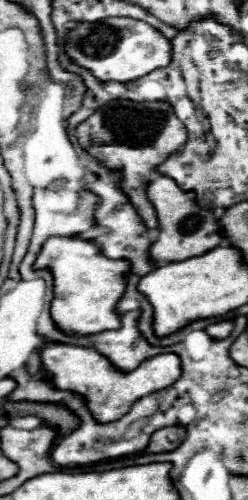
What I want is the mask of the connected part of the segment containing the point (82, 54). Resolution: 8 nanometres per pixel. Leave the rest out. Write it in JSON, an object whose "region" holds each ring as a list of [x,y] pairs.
{"region":[[[108,17],[96,23],[80,23],[68,33],[66,51],[72,61],[90,69],[96,79],[120,83],[140,79],[172,61],[172,43],[146,21],[132,17]]]}

